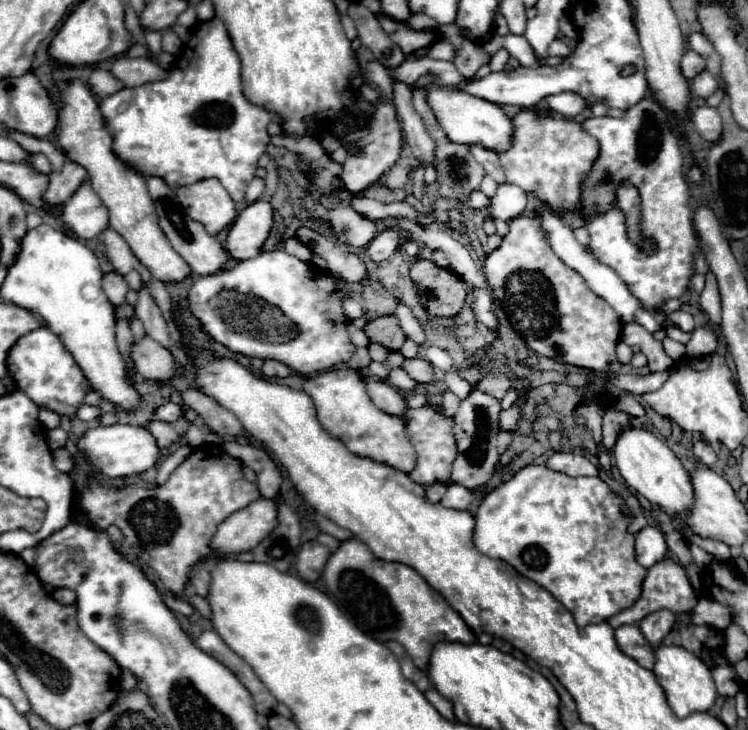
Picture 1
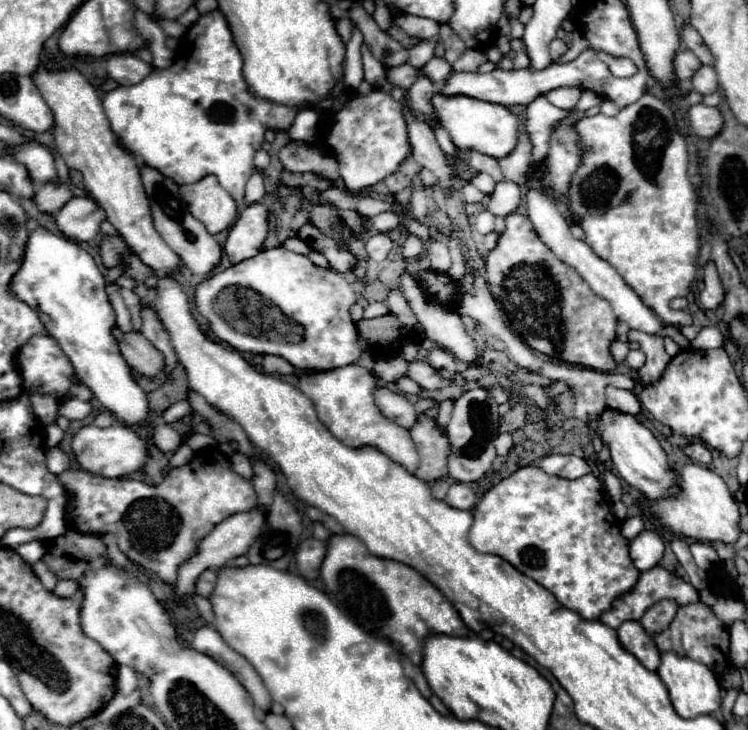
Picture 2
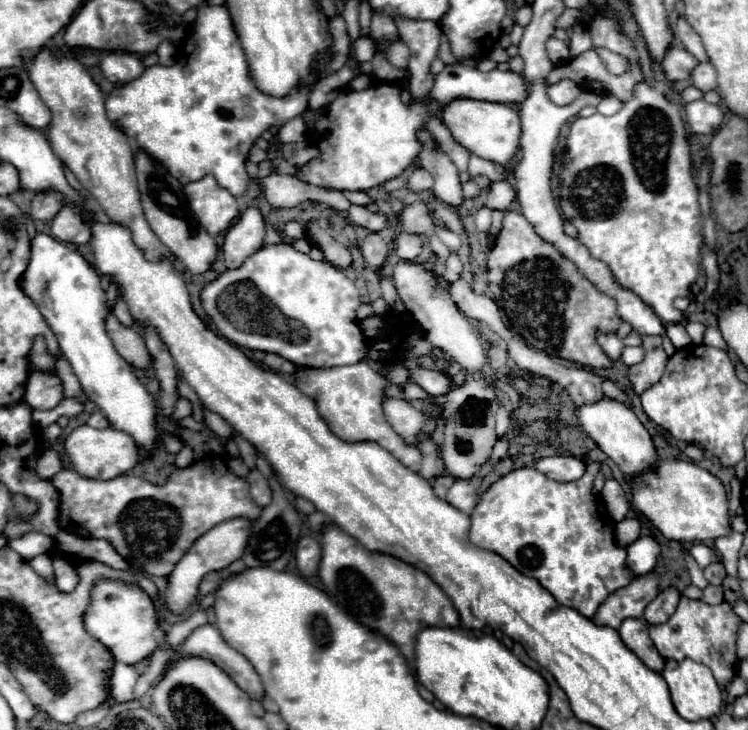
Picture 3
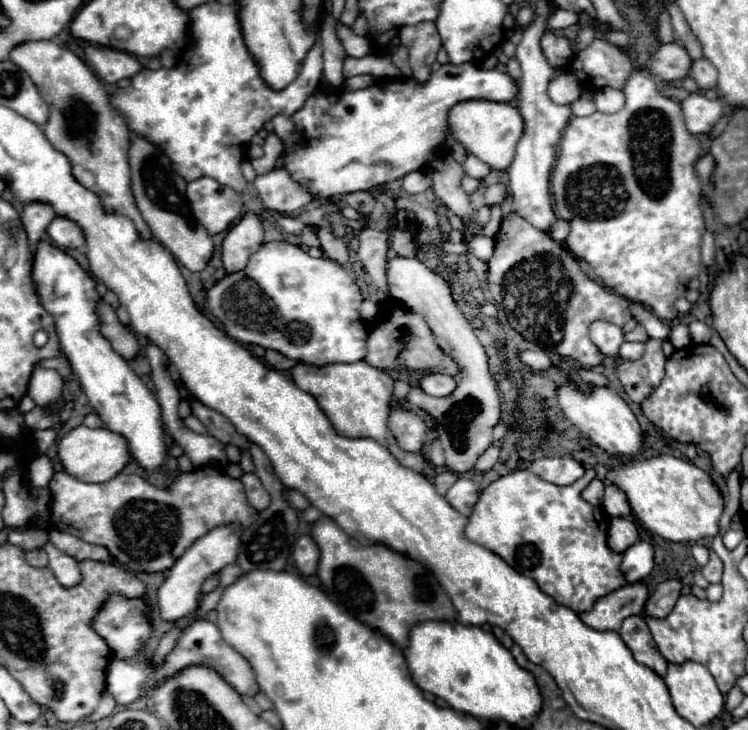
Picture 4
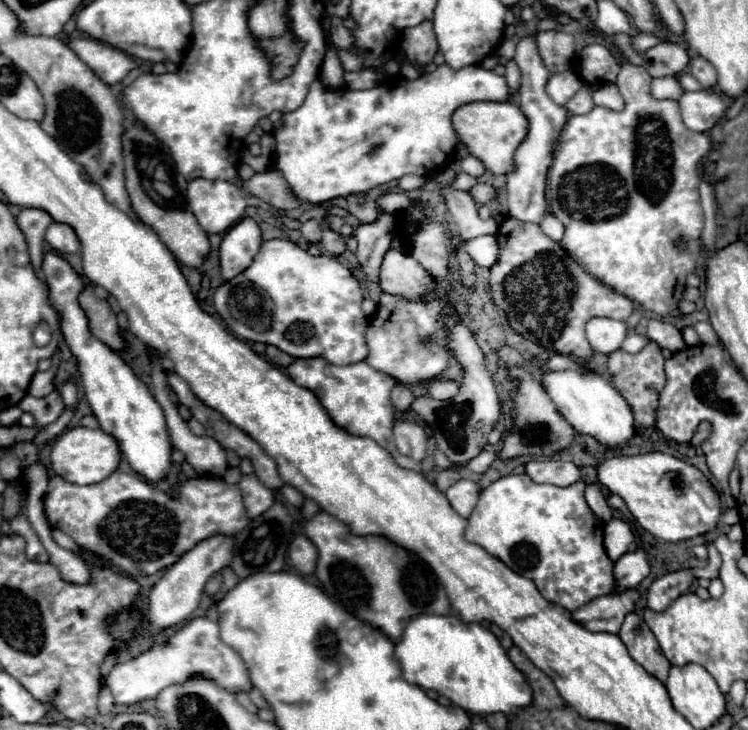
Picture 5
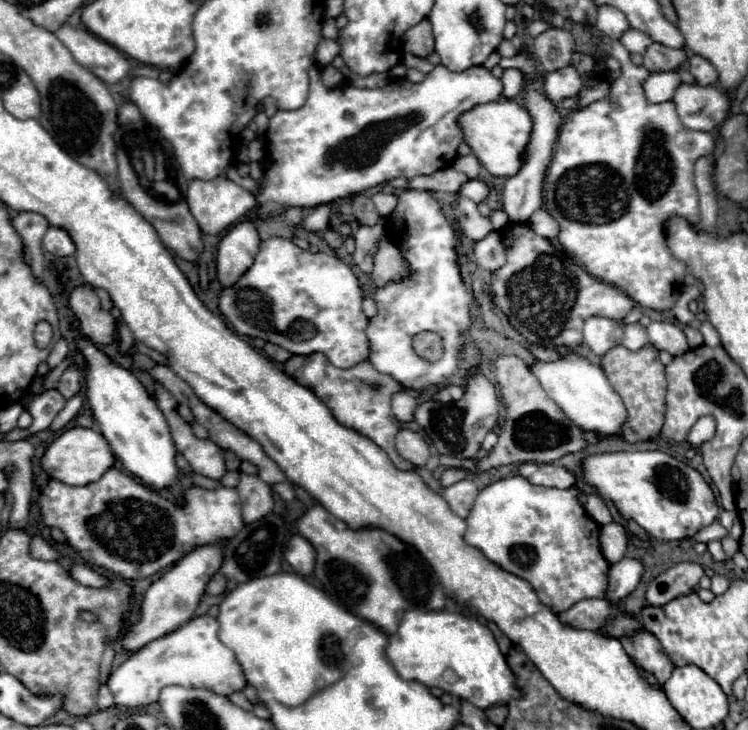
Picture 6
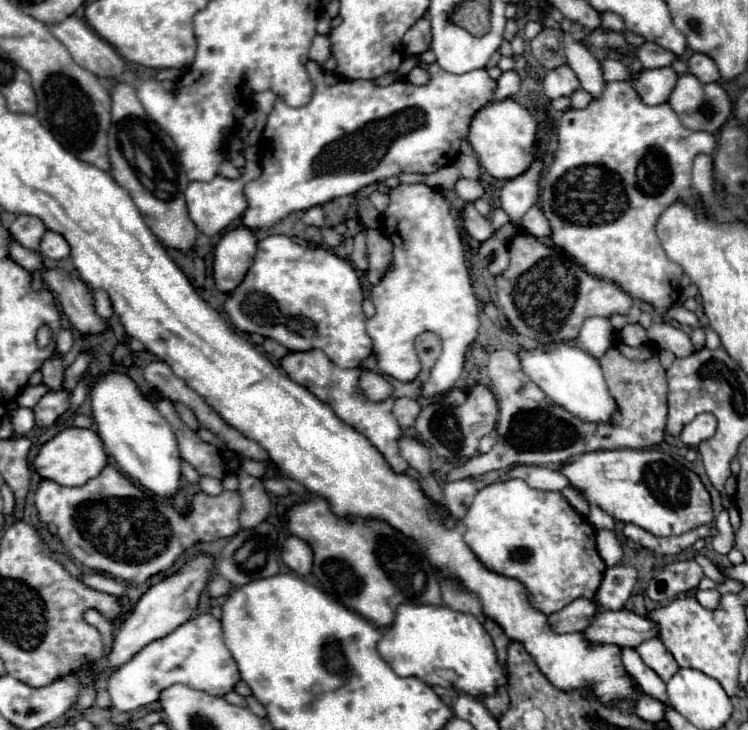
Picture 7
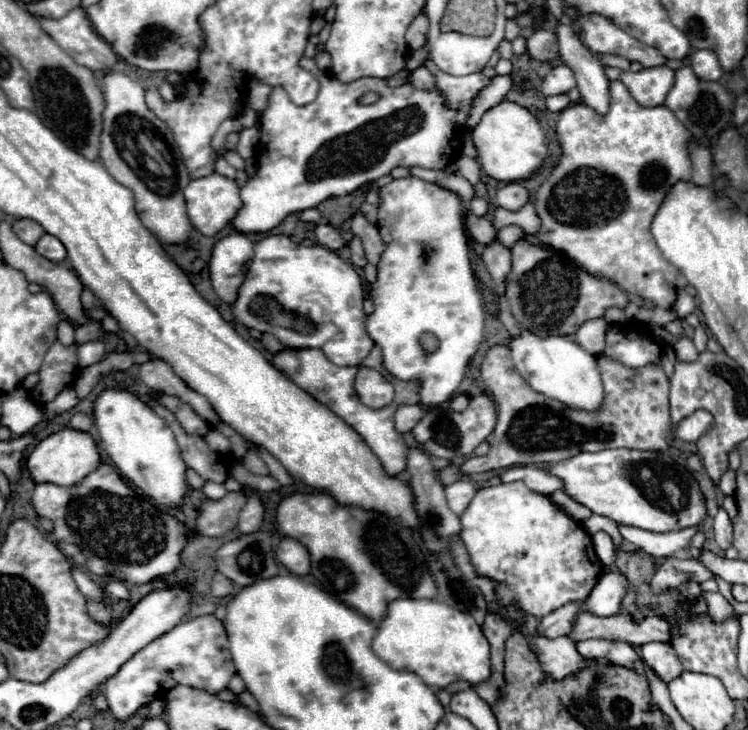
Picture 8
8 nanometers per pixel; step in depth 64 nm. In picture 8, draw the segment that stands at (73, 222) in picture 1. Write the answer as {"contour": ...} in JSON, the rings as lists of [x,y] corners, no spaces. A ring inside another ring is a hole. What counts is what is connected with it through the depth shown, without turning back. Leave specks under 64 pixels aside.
{"contour":[[[44,234],[44,236],[40,238],[36,250],[38,250],[38,254],[46,256],[46,258],[52,260],[52,262],[62,262],[62,260],[66,258],[66,248],[64,248],[64,244],[62,244],[56,236],[52,236],[52,234]]]}

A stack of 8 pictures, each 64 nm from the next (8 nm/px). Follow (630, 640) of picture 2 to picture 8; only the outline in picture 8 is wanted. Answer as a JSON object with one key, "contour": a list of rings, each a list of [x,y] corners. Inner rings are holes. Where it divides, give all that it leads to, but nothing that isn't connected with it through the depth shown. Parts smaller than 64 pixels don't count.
{"contour":[[[648,642],[640,648],[642,660],[664,680],[670,682],[672,678],[678,678],[684,668],[680,666],[680,660],[676,658],[676,652],[670,644],[664,642]]]}

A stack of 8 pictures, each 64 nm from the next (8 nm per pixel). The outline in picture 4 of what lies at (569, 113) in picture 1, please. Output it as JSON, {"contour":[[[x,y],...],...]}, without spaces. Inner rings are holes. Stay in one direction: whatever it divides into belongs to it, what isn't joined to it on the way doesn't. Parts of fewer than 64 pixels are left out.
{"contour":[[[560,72],[550,84],[548,84],[548,96],[556,104],[572,104],[582,94],[580,82],[570,72]]]}

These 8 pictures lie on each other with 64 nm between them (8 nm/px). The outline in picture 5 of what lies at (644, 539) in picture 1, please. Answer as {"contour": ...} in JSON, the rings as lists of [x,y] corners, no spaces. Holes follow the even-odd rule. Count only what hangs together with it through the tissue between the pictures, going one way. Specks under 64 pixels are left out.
{"contour":[[[636,548],[634,552],[626,552],[616,562],[616,568],[614,568],[616,590],[636,588],[648,574],[650,574],[650,564],[648,564],[648,554],[644,548]]]}

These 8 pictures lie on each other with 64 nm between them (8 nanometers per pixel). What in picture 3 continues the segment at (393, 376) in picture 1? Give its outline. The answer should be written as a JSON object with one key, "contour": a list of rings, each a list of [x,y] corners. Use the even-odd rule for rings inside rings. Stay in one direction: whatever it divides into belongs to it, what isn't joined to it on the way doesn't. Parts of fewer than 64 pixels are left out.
{"contour":[[[406,382],[404,386],[402,386],[402,392],[404,392],[404,398],[406,400],[416,400],[416,398],[428,398],[428,394],[420,388],[420,386],[416,386],[414,382]]]}

